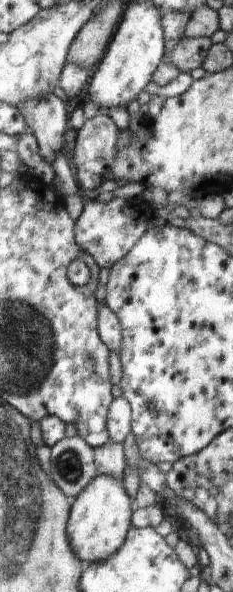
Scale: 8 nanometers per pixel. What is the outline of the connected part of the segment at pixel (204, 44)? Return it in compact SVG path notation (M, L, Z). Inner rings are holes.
M182 37L173 43L169 62L172 62L180 72L190 73L203 65L205 55L212 44L210 38Z

